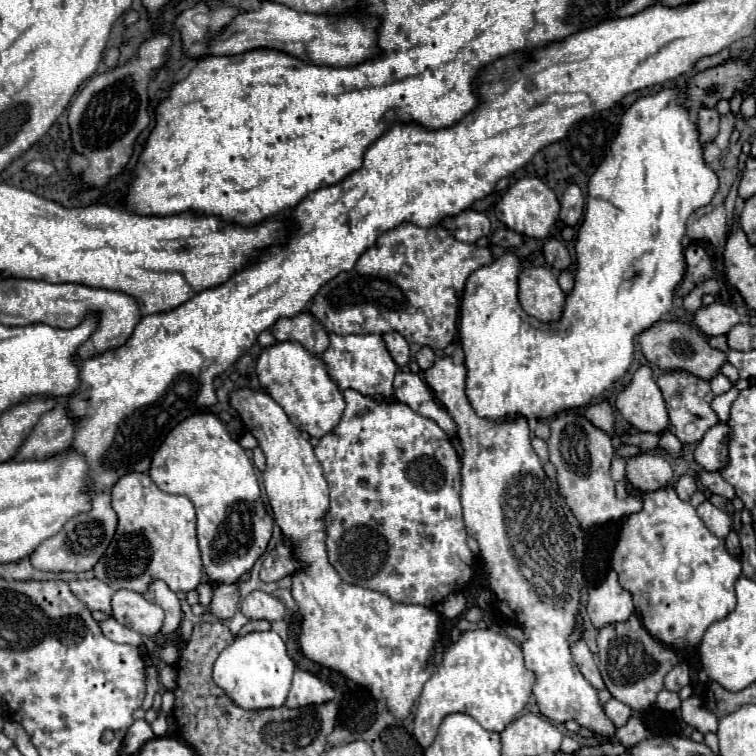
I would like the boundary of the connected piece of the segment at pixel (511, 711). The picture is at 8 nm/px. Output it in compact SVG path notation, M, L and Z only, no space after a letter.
M488 628L468 630L444 652L438 672L424 684L414 716L414 736L422 748L428 748L436 738L442 718L452 712L472 716L486 730L502 732L528 704L534 682L534 672L524 666L520 644Z

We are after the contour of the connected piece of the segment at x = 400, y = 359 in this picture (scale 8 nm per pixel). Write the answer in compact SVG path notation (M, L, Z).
M388 332L382 336L384 338L384 344L390 352L390 356L394 358L394 362L402 368L408 364L408 358L410 358L410 348L408 348L408 342L404 340L402 334L398 332Z

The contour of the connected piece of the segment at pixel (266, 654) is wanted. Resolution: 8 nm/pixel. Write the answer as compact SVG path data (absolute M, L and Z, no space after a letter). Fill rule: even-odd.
M250 632L242 638L236 638L218 656L218 660L214 662L212 678L236 706L242 706L244 710L262 710L284 706L294 668L296 666L276 632Z

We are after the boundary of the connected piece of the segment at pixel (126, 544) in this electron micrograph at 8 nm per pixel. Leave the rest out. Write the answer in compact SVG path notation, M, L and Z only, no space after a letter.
M140 472L124 474L122 478L118 478L118 482L110 488L110 498L112 498L112 508L118 516L118 526L106 554L94 566L94 576L106 582L112 590L128 588L134 592L144 592L148 584L154 580L164 580L168 588L174 592L194 590L202 578L202 560L196 540L196 514L192 502L186 496L162 492L150 480L148 474L140 474Z

